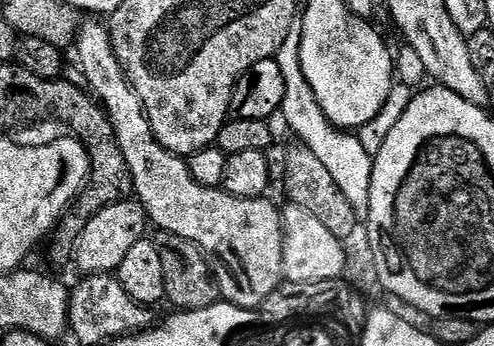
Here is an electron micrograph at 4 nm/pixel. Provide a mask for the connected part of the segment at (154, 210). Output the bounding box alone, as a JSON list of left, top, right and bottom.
[72,19,284,310]

